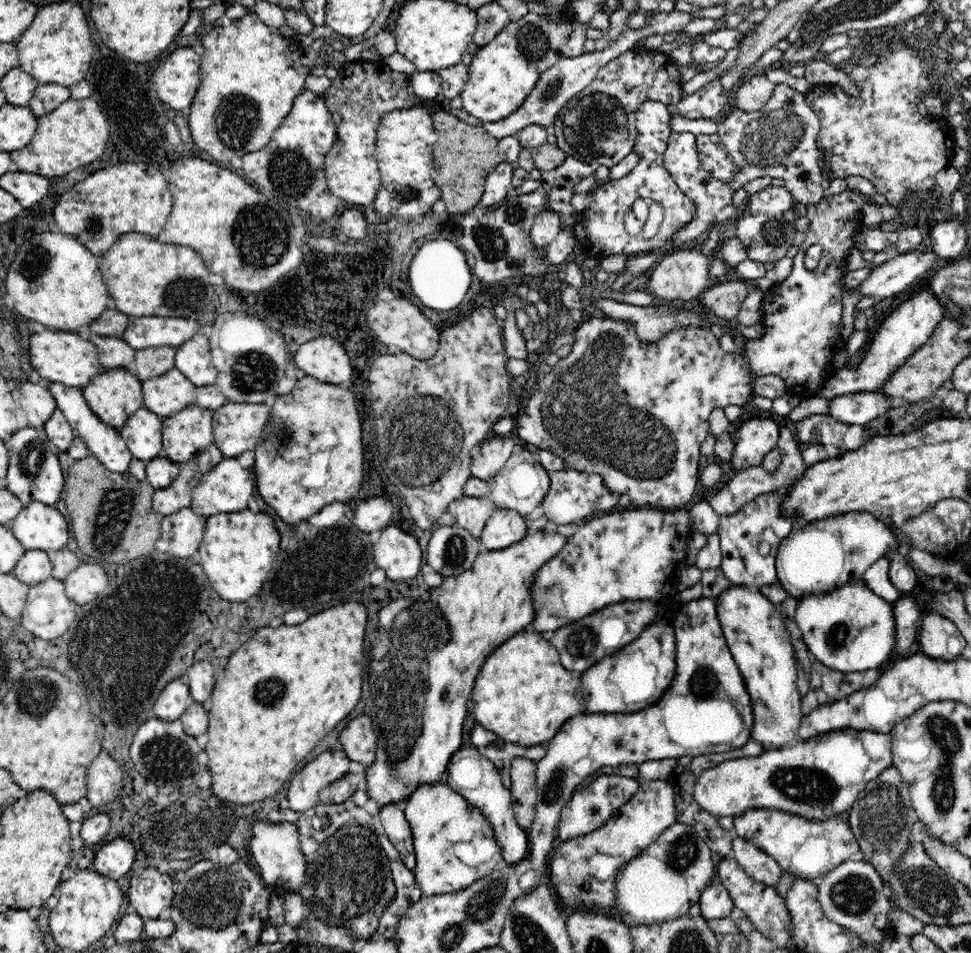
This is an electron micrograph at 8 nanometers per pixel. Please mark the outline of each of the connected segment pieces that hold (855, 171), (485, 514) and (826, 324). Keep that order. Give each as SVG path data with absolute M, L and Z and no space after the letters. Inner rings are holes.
M917 43L898 50L888 50L877 56L872 66L854 66L850 79L860 82L862 92L860 98L850 98L842 90L829 85L811 86L805 99L820 121L817 145L823 150L830 148L832 157L829 159L834 177L864 176L874 183L877 192L886 196L890 205L902 211L898 205L904 198L906 190L930 190L936 183L936 174L950 165L954 156L954 128L944 123L941 116L921 116L918 103L931 86L929 72L925 69L920 57Z
M462 495L462 498L457 499L456 525L468 530L473 537L481 538L488 518L496 509L486 496L474 498Z
M848 188L846 191L840 192L838 194L822 196L822 200L820 200L818 204L806 204L805 217L810 221L810 226L808 227L807 237L805 241L799 246L799 251L797 252L797 255L792 259L792 270L783 282L780 282L780 284L776 284L775 286L770 288L770 290L768 289L768 294L766 294L766 296L763 296L764 306L760 322L764 324L764 335L758 338L746 338L745 343L743 345L742 353L744 355L744 358L748 359L749 367L754 377L764 375L778 375L780 376L780 378L784 379L784 383L786 383L786 388L788 392L791 392L800 398L807 398L814 394L819 394L821 388L823 387L823 384L832 375L832 372L835 370L833 367L831 367L832 357L839 348L842 348L844 346L845 343L840 335L840 332L838 331L838 326L841 324L840 321L842 320L841 298L842 292L844 291L842 290L843 288L842 284L840 284L840 280L842 280L846 272L848 272L848 269L846 267L846 256L848 256L848 250L855 246L856 233L860 232L860 230L864 227L863 220L861 219L860 209L866 202L866 199L867 198L864 197L864 195L860 194L858 191L850 190ZM812 244L820 244L820 246L823 246L823 253L817 268L815 268L814 270L807 270L806 266L804 266L804 255L806 254L806 249L809 246L812 246Z

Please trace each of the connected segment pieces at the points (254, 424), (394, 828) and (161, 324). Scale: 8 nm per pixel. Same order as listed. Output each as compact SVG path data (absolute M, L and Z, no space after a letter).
M228 401L213 412L213 438L215 444L226 458L237 458L246 450L254 451L256 442L262 436L262 430L269 418L271 404L248 404Z
M392 802L384 804L378 808L376 815L384 827L384 834L400 853L402 863L412 871L412 868L416 866L416 855L414 855L412 831L404 817L402 806Z
M136 317L124 331L123 340L134 350L170 346L178 348L202 327L190 317Z

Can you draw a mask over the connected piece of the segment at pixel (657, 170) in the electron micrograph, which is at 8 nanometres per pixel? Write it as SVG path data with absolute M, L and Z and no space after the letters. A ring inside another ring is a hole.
M646 101L640 105L637 116L637 137L633 151L639 156L639 163L626 175L618 179L601 182L598 189L591 192L588 208L581 214L581 222L575 228L575 237L581 251L588 257L603 257L609 255L644 254L655 248L662 248L676 231L684 224L693 220L694 202L682 193L664 164L664 152L667 148L669 114L666 105L660 101ZM638 198L658 202L665 210L664 221L659 226L659 232L649 239L632 236L623 228L625 216Z

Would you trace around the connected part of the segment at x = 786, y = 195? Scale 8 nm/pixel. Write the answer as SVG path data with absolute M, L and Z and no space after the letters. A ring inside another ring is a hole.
M768 185L750 197L750 210L762 214L783 214L792 209L795 198L785 186Z

